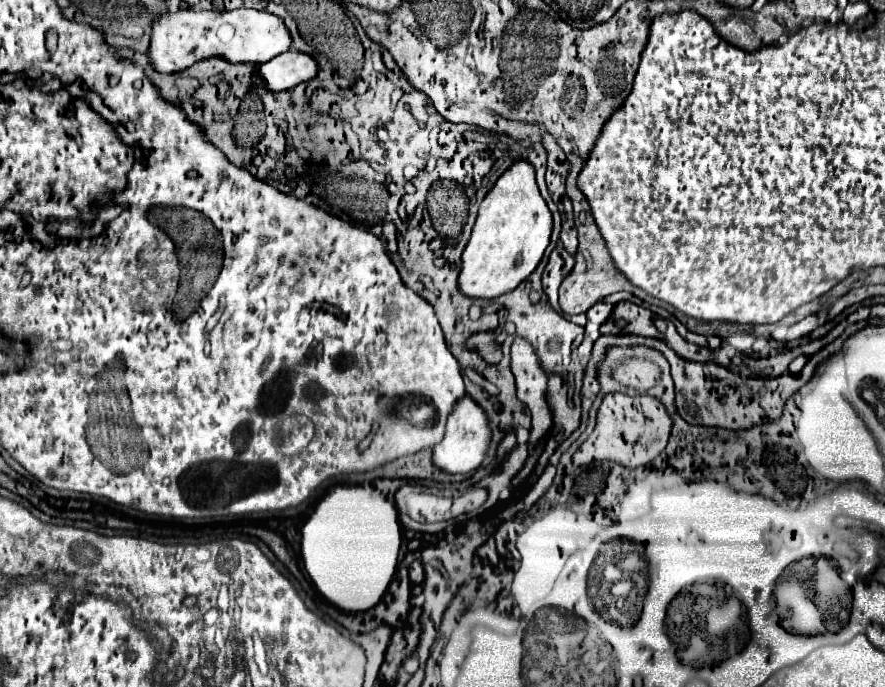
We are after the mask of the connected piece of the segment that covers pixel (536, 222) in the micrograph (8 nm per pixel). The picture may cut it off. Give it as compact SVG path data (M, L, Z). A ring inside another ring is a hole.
M515 160L479 204L477 222L463 250L459 288L471 298L497 298L519 286L539 264L549 244L553 218L539 194L535 168L529 160Z

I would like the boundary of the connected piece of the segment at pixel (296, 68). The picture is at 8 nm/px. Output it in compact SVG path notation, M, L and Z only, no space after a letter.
M289 50L271 58L269 62L259 66L259 72L265 80L265 86L273 92L289 90L301 82L309 82L317 76L319 66L317 60L305 52Z

